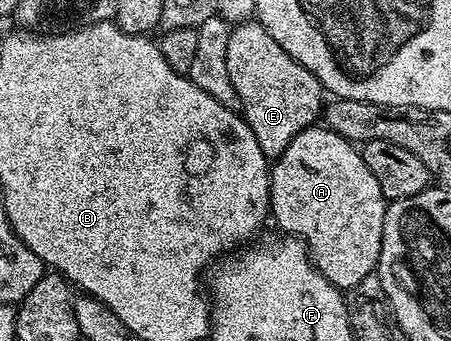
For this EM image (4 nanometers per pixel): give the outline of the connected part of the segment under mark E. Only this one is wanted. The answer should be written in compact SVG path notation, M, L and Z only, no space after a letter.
M242 22L233 28L231 38L227 38L227 74L231 74L231 83L235 85L235 90L239 90L243 119L267 157L280 156L295 134L304 128L314 127L322 115L323 89L315 74L295 62L291 54L287 54L287 50L283 50L283 46L279 46L279 42L275 42L275 38L271 38L269 31L259 22Z

